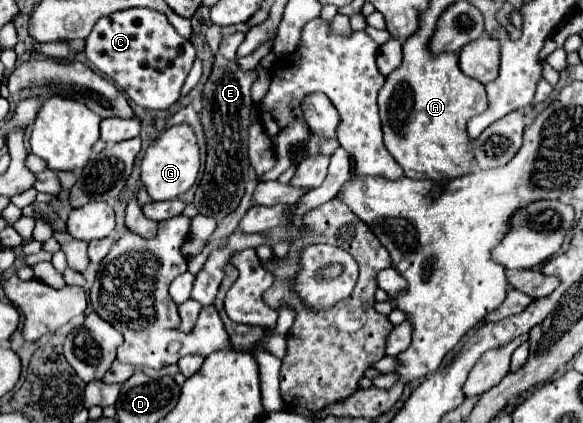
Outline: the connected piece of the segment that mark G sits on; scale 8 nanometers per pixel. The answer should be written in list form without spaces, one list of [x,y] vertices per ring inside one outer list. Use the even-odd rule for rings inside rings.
[[[181,123],[181,125],[173,125],[167,131],[163,131],[149,145],[141,161],[141,181],[153,201],[177,199],[179,195],[191,189],[191,185],[197,179],[199,167],[201,167],[201,159],[199,159],[199,145],[197,145],[195,131],[191,125]]]

